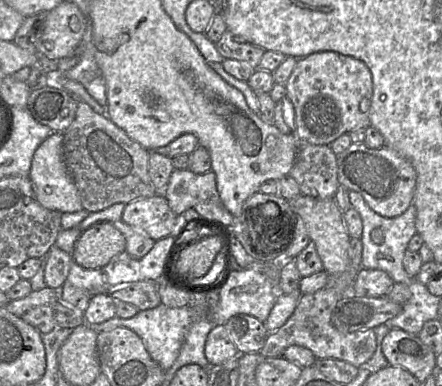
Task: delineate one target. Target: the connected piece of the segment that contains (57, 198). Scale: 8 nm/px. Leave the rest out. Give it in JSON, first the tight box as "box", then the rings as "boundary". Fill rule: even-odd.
{"box":[29,132,83,212],"boundary":[[[52,132],[36,149],[29,179],[36,200],[45,208],[65,212],[77,212],[83,209],[76,185],[67,170],[63,156],[63,133]]]}

